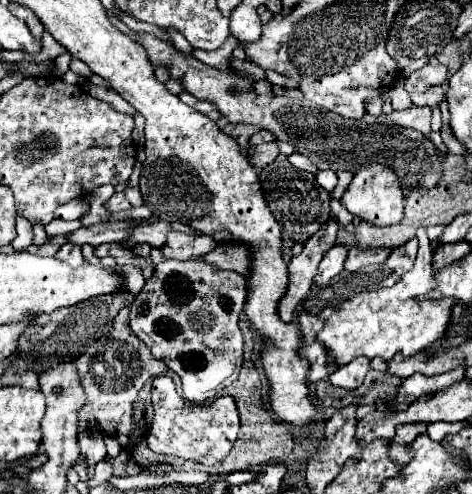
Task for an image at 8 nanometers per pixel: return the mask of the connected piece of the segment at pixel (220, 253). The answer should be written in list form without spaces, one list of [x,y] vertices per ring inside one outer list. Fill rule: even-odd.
[[[231,244],[231,246],[219,246],[203,256],[203,262],[221,266],[225,270],[235,270],[243,276],[249,276],[249,248],[245,244]]]

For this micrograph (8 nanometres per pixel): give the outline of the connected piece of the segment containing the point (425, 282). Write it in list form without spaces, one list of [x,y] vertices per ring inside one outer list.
[[[417,228],[417,240],[419,252],[415,258],[415,266],[413,270],[403,274],[395,286],[375,292],[361,292],[339,306],[329,306],[319,312],[319,318],[325,320],[325,326],[317,334],[317,340],[335,360],[335,368],[345,366],[357,356],[365,356],[369,360],[373,360],[375,356],[391,360],[397,352],[401,352],[403,356],[415,356],[417,352],[421,352],[421,348],[425,348],[425,344],[433,344],[433,340],[437,340],[437,336],[445,332],[453,300],[417,300],[425,292],[435,288],[431,268],[431,240],[427,236],[427,228]]]

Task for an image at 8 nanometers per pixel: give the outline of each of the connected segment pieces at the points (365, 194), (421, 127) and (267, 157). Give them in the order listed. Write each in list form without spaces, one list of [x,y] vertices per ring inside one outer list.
[[[373,162],[373,164],[365,164],[357,170],[357,174],[351,180],[349,188],[345,190],[341,202],[353,216],[361,216],[369,224],[393,226],[403,218],[405,194],[403,194],[403,186],[401,186],[401,180],[399,180],[399,174],[395,172],[395,168]]]
[[[409,106],[405,110],[395,110],[387,116],[389,120],[397,122],[403,128],[413,128],[419,130],[421,134],[431,132],[431,108],[419,108],[419,106]]]
[[[277,142],[261,144],[261,146],[257,146],[257,148],[253,148],[253,150],[249,152],[249,160],[251,160],[253,166],[257,166],[257,168],[265,168],[265,166],[269,166],[269,164],[277,158],[277,154],[279,154],[279,146],[277,146]]]

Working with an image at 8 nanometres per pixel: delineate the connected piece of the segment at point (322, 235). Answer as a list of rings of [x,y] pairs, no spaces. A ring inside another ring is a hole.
[[[329,220],[327,228],[319,230],[317,238],[311,238],[305,244],[303,252],[289,262],[289,284],[277,306],[277,314],[283,322],[295,320],[295,310],[309,294],[313,286],[313,276],[317,274],[317,266],[323,260],[325,252],[337,242],[337,232],[337,220]]]

